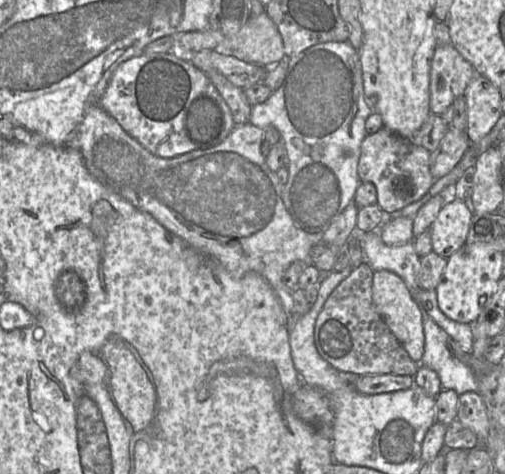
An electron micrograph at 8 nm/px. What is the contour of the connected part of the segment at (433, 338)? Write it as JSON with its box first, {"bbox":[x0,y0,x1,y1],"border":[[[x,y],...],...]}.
{"bbox":[418,304,478,395],"border":[[[423,304],[418,307],[425,336],[424,354],[419,365],[437,373],[442,389],[454,390],[458,395],[477,392],[478,383],[473,371],[455,357],[448,347],[448,341],[452,338],[427,314]]]}

